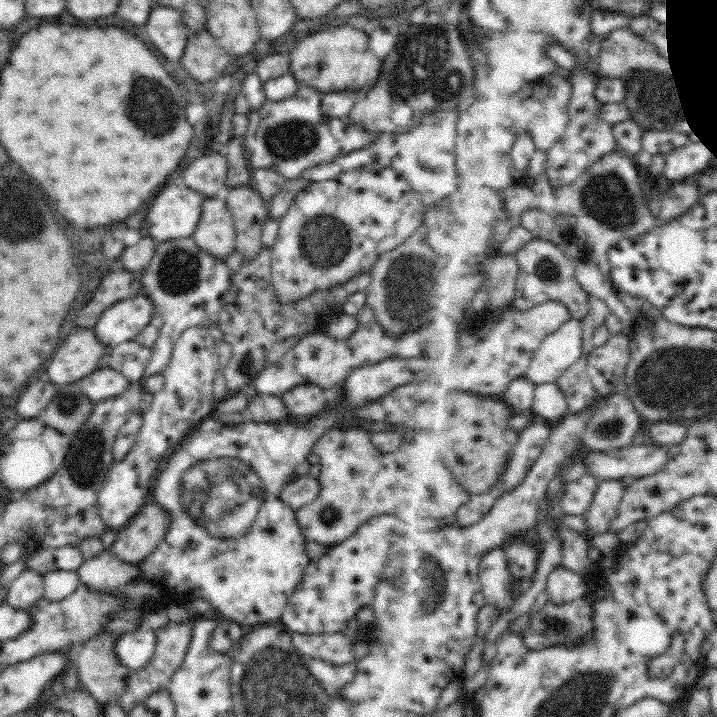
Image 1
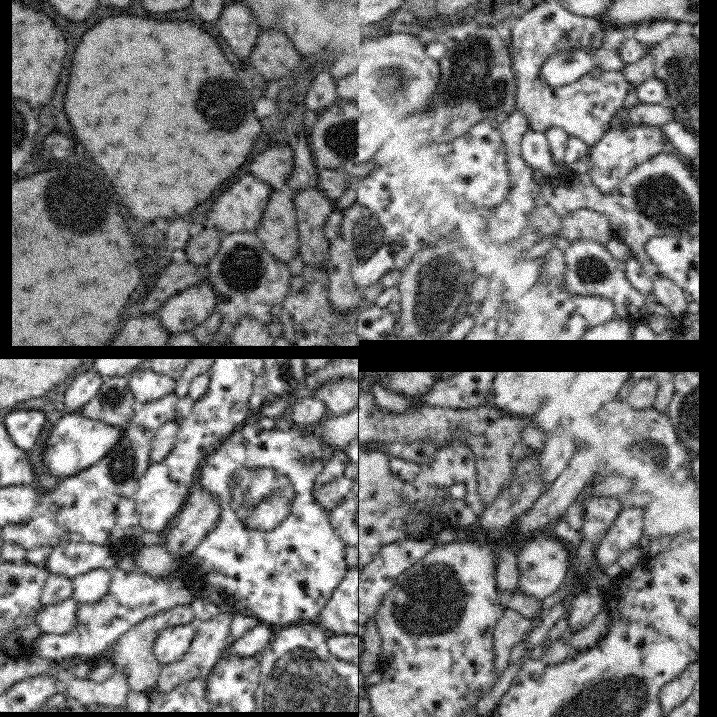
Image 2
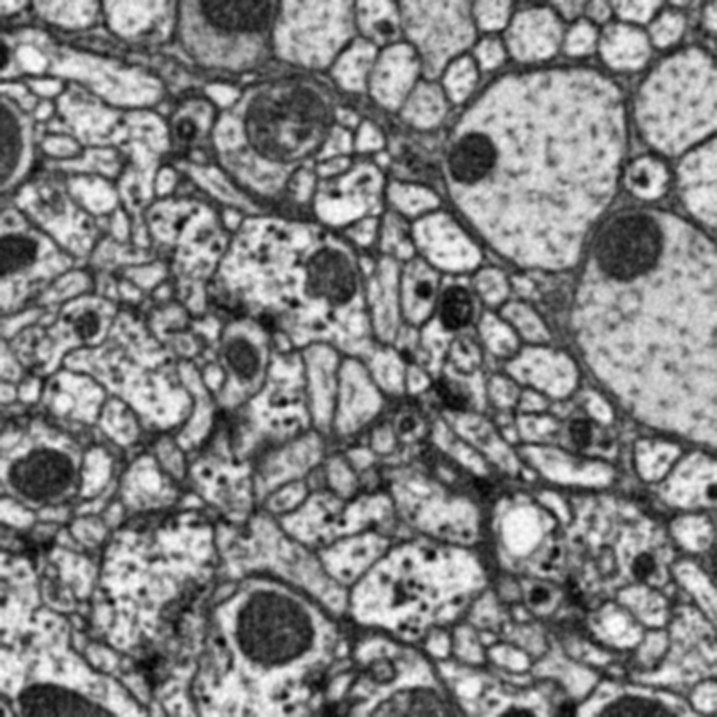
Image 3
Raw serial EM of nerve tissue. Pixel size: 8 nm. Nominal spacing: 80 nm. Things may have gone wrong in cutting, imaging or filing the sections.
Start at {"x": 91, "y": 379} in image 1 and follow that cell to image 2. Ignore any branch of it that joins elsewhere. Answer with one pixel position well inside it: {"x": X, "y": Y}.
{"x": 145, "y": 386}

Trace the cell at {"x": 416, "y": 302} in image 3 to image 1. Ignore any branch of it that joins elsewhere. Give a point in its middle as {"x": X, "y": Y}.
{"x": 214, "y": 232}

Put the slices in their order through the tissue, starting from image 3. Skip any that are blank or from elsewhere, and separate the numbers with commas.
3, 2, 1

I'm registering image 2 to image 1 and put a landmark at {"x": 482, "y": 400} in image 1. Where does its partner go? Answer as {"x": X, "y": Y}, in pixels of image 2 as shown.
{"x": 512, "y": 415}

